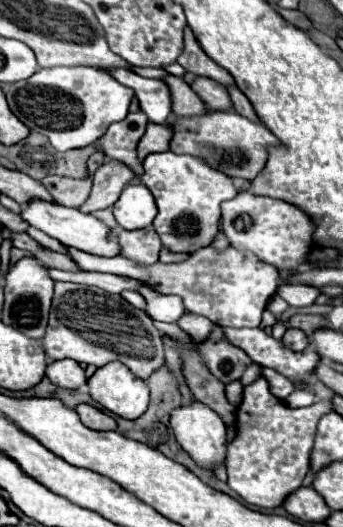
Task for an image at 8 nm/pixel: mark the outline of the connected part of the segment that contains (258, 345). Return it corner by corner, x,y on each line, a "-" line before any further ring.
223,328
223,336
229,344
241,348
255,364
263,366
263,368
273,368
275,372
279,372
281,376
289,378
293,384
307,384
309,378
313,376
315,366
319,364
321,356
315,350
303,350
303,352
293,352
287,346
283,346
279,340
275,340
273,336
265,334
261,328

